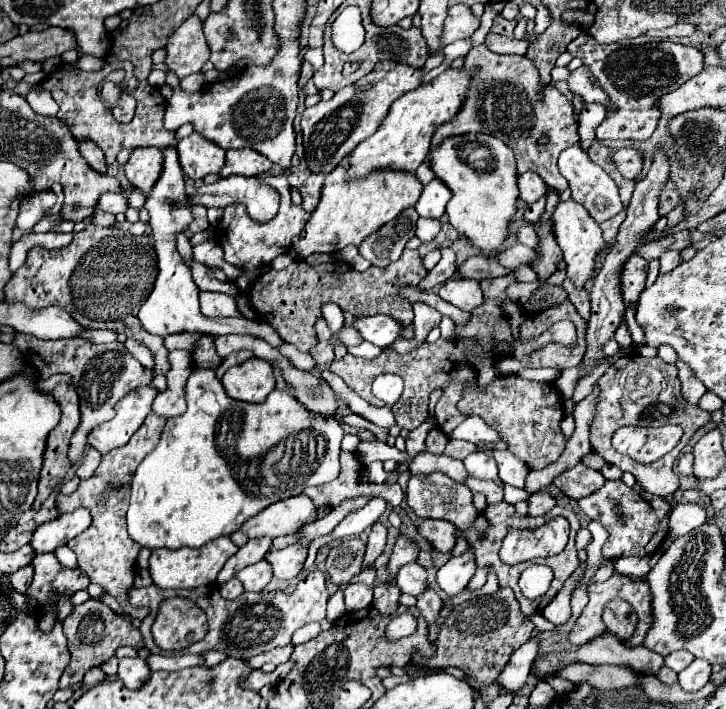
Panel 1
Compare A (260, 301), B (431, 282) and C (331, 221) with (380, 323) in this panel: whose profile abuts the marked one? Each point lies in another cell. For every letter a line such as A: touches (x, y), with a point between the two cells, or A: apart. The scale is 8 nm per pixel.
A: touches (376, 315)
B: apart
C: apart

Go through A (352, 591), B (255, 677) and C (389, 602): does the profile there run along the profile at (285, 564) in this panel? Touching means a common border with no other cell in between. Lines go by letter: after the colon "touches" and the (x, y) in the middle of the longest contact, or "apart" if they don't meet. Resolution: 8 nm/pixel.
A: apart
B: apart
C: apart

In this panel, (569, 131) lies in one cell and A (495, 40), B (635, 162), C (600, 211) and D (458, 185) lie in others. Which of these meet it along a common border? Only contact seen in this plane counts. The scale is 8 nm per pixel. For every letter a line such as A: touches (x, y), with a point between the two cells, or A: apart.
A: touches (511, 54)
B: apart
C: touches (558, 166)
D: touches (489, 134)

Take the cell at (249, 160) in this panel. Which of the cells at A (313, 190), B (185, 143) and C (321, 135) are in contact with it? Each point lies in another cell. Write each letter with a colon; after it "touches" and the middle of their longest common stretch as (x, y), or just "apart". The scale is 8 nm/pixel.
A: apart
B: touches (224, 161)
C: apart

